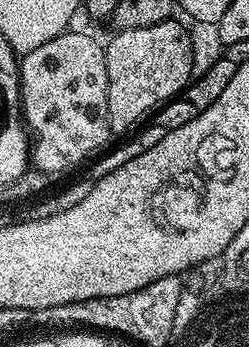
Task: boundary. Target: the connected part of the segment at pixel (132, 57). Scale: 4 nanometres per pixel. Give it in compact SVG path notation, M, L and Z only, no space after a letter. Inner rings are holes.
M175 19L162 21L153 27L120 29L114 35L116 37L105 45L109 127L112 134L127 135L139 125L138 121L146 113L154 114L160 106L178 98L186 90L193 77L191 37Z

